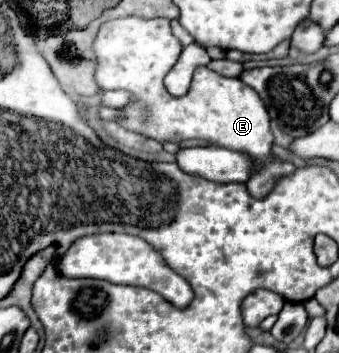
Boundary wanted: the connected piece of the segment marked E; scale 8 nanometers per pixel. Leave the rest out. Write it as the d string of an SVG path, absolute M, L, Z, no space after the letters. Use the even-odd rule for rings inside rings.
M140 16L110 20L100 26L100 32L94 42L94 52L98 56L96 68L98 86L102 90L128 90L134 96L134 102L121 109L120 125L128 126L161 144L204 138L218 146L232 148L236 152L244 152L256 158L258 172L252 172L250 180L246 182L247 190L256 198L266 196L280 176L292 174L296 170L292 162L286 162L284 166L274 156L270 116L256 90L242 84L240 78L224 78L208 68L198 68L194 72L188 94L180 98L168 94L162 80L172 70L182 52L182 44L170 32L170 20L166 18L146 20Z

